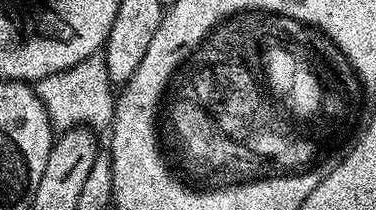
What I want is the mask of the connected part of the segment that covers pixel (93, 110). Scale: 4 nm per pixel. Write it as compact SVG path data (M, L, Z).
M102 54L90 55L85 61L65 69L61 73L53 73L49 77L34 84L37 97L45 105L47 116L56 132L71 131L75 127L92 129L110 128L115 119L116 92L109 77L107 61Z

